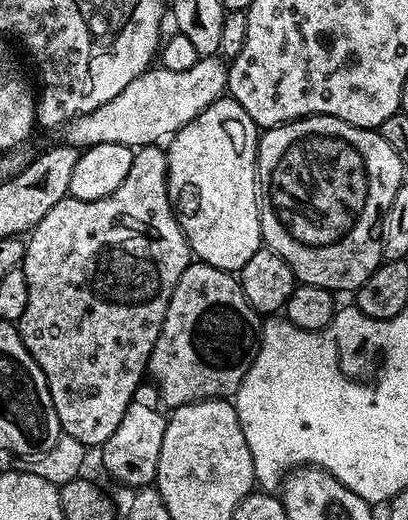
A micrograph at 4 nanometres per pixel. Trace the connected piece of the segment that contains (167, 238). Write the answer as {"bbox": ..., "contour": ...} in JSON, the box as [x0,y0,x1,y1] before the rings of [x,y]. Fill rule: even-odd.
{"bbox":[17,143,193,446],"contour":[[[156,143],[156,144],[151,144],[151,145],[149,145],[149,146],[147,146],[147,147],[142,147],[142,148],[140,148],[140,149],[138,149],[138,151],[136,151],[136,152],[135,152],[135,157],[134,157],[134,158],[133,158],[133,166],[129,166],[129,174],[125,174],[125,182],[121,182],[121,186],[117,186],[117,190],[113,190],[113,194],[109,194],[109,195],[108,195],[108,196],[106,196],[106,197],[105,197],[105,198],[97,198],[97,199],[96,199],[96,200],[78,200],[78,199],[77,199],[77,198],[73,198],[73,197],[72,197],[72,196],[71,196],[71,195],[70,195],[70,194],[68,194],[68,195],[66,195],[66,196],[64,196],[64,198],[63,198],[63,200],[62,200],[62,201],[61,201],[61,202],[57,202],[57,206],[53,206],[53,210],[49,210],[49,214],[45,214],[45,218],[41,218],[41,222],[37,222],[37,226],[36,226],[36,227],[35,227],[35,228],[32,228],[32,229],[31,229],[31,231],[30,231],[30,233],[29,233],[29,235],[28,235],[28,236],[27,236],[27,237],[26,237],[26,240],[25,240],[25,247],[24,247],[24,250],[23,250],[23,263],[22,263],[22,265],[21,265],[21,267],[22,267],[22,270],[23,270],[23,273],[24,273],[24,274],[25,274],[25,282],[26,282],[26,283],[27,283],[27,285],[28,285],[28,286],[29,286],[29,302],[25,302],[25,314],[24,314],[24,315],[23,315],[23,316],[22,316],[22,317],[21,317],[21,318],[20,318],[20,319],[19,319],[19,320],[18,320],[18,322],[17,322],[17,327],[18,327],[18,330],[19,330],[19,337],[21,337],[21,338],[22,338],[22,340],[23,340],[23,345],[24,345],[24,346],[25,346],[25,347],[26,347],[26,348],[27,348],[27,349],[28,349],[28,350],[29,350],[29,354],[30,354],[30,355],[31,355],[31,356],[32,356],[32,357],[33,357],[33,359],[35,359],[35,361],[36,361],[36,362],[37,362],[37,366],[41,366],[41,370],[42,370],[42,371],[43,371],[43,373],[44,373],[44,374],[45,374],[45,382],[46,382],[46,383],[47,383],[47,385],[48,385],[48,386],[49,386],[49,394],[50,394],[50,395],[51,395],[51,397],[52,397],[52,398],[53,398],[53,410],[57,410],[57,418],[58,418],[58,419],[59,419],[59,427],[60,427],[60,429],[61,429],[61,432],[62,432],[62,434],[65,434],[65,435],[69,435],[69,437],[70,437],[70,438],[75,438],[75,439],[76,439],[76,440],[77,440],[77,441],[79,441],[79,442],[81,442],[81,443],[82,443],[82,444],[84,444],[84,445],[86,445],[86,446],[92,446],[92,444],[95,444],[95,446],[102,446],[102,444],[103,444],[103,443],[104,443],[104,442],[106,442],[106,440],[107,440],[107,439],[108,439],[108,438],[109,438],[109,434],[113,434],[113,430],[117,430],[117,425],[118,425],[118,424],[120,424],[120,423],[121,423],[121,418],[125,418],[125,410],[126,410],[126,409],[127,409],[127,407],[128,407],[128,406],[129,406],[129,405],[130,405],[130,404],[131,404],[131,403],[132,403],[132,402],[133,402],[133,401],[134,401],[134,400],[135,400],[135,399],[136,399],[136,396],[135,396],[135,391],[137,391],[137,390],[138,390],[138,388],[139,388],[139,383],[141,383],[141,382],[142,382],[142,380],[143,380],[143,376],[144,376],[144,380],[145,380],[145,373],[146,373],[146,372],[147,372],[147,371],[148,371],[148,368],[149,368],[149,365],[150,365],[150,362],[151,362],[151,351],[152,351],[152,350],[153,350],[153,346],[154,346],[154,345],[155,345],[155,343],[156,343],[156,342],[157,342],[157,338],[158,338],[158,337],[159,337],[159,335],[160,335],[160,334],[161,334],[161,326],[162,326],[162,325],[163,325],[163,323],[164,323],[164,322],[165,322],[165,314],[166,314],[166,313],[167,313],[167,311],[168,311],[168,310],[169,310],[169,302],[170,302],[170,301],[171,301],[171,299],[172,299],[172,298],[173,298],[173,290],[174,290],[174,289],[175,289],[175,287],[176,287],[176,286],[177,286],[177,282],[178,282],[178,281],[179,281],[179,279],[180,279],[180,278],[181,278],[181,274],[182,274],[182,273],[183,273],[183,271],[184,271],[184,270],[186,270],[186,268],[187,268],[187,265],[188,265],[188,264],[190,264],[190,263],[192,263],[192,260],[193,260],[193,253],[192,253],[192,250],[191,250],[191,247],[190,247],[190,246],[188,246],[188,244],[187,244],[187,239],[186,239],[186,238],[185,238],[185,234],[184,234],[184,233],[183,233],[183,231],[182,231],[182,230],[181,230],[181,226],[180,226],[180,225],[179,225],[179,223],[178,223],[178,222],[177,222],[177,218],[176,218],[176,217],[175,217],[175,212],[174,212],[174,210],[173,210],[173,209],[172,209],[172,208],[171,208],[171,203],[170,203],[170,202],[169,202],[169,194],[168,194],[168,193],[167,193],[167,154],[166,154],[166,151],[164,151],[164,149],[163,149],[163,148],[162,148],[162,147],[160,147],[160,145],[159,145],[159,144],[158,144],[158,143]]]}

